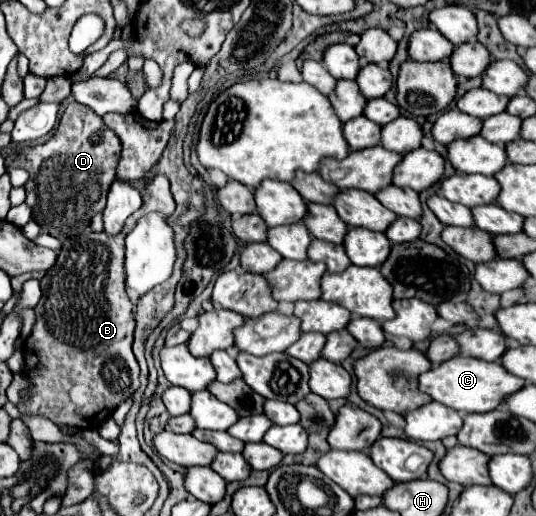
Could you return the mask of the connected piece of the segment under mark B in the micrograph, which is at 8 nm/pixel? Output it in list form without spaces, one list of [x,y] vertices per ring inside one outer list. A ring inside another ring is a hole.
[[[155,175],[155,179],[143,191],[143,207],[127,219],[127,227],[121,235],[109,237],[107,233],[85,231],[63,243],[63,249],[47,275],[41,279],[43,297],[35,307],[37,323],[31,337],[23,345],[25,353],[25,373],[29,375],[33,389],[31,397],[19,405],[23,415],[41,415],[51,419],[55,425],[75,427],[79,431],[87,427],[99,427],[123,401],[131,399],[139,387],[139,365],[131,351],[135,321],[131,321],[131,307],[125,293],[125,271],[123,271],[123,239],[135,227],[135,223],[151,213],[159,211],[171,215],[175,211],[175,201],[169,191],[169,179],[165,175]]]

